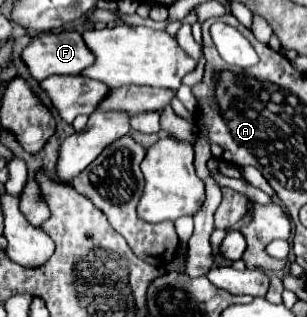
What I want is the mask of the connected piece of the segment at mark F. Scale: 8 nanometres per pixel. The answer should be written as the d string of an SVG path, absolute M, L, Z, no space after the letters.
M60 30L34 38L24 48L22 60L30 74L42 82L52 74L80 74L96 58L76 30Z

